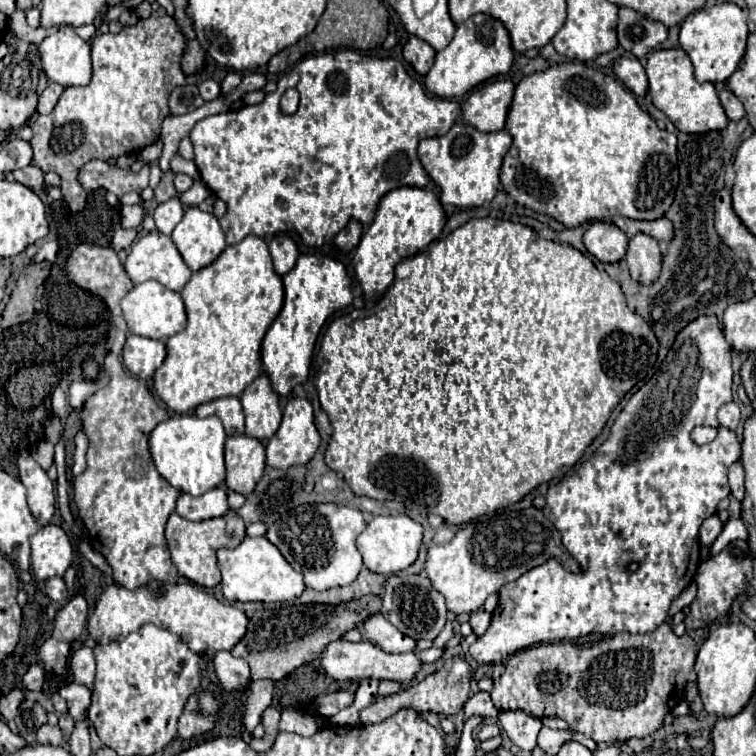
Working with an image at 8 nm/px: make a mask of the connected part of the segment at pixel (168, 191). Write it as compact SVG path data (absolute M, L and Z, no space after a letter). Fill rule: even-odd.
M171 171L161 177L159 187L155 189L155 203L157 203L157 205L161 205L161 203L173 199L173 195L177 195L177 191L175 191L175 187L173 187L173 177L175 177L175 173L171 173Z

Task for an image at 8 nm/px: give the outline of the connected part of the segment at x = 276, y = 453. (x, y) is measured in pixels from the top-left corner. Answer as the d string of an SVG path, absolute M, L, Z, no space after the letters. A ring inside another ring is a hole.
M293 397L283 409L281 427L267 443L267 461L277 469L305 465L315 455L319 441L311 403Z

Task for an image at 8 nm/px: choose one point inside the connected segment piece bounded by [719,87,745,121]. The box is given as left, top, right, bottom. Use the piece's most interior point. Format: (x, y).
(732, 105)

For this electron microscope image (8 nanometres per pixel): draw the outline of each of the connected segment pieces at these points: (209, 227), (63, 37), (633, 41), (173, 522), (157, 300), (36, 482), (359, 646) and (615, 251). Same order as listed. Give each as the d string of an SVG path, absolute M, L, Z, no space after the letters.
M197 207L187 209L181 223L173 229L171 239L193 273L209 267L209 263L213 263L227 247L217 217L199 211Z
M67 25L43 39L39 57L47 79L53 83L83 87L91 81L91 47Z
M621 7L617 39L625 51L633 53L635 57L643 57L667 39L667 29L659 21L653 21L629 7Z
M229 511L229 513L221 515L221 517L215 517L215 519L199 521L199 523L187 521L187 519L179 517L177 513L171 513L171 517L167 521L167 529L165 529L165 539L167 539L167 545L169 545L171 561L175 563L179 575L187 577L195 585L211 589L221 581L219 569L215 565L217 549L221 549L221 547L227 547L227 549L237 547L245 539L245 523L233 511Z
M145 281L145 283L135 285L123 297L121 309L123 309L123 317L127 321L129 331L133 335L141 335L141 337L149 337L149 339L167 341L175 333L183 331L185 323L187 323L187 315L185 315L185 307L183 307L181 295L175 293L175 291L169 291L159 281Z
M19 451L17 465L19 465L21 483L27 487L27 503L29 503L33 517L41 525L49 523L55 513L55 485L53 485L53 481L33 461L33 457L27 451Z
M345 639L329 643L329 647L323 651L323 655L317 661L325 673L333 679L365 679L365 677L375 677L375 679L391 679L391 681L399 681L399 683L409 683L415 677L419 677L421 673L421 659L415 653L401 653L401 655L391 655L381 651L377 645L369 643L369 641L361 641L361 643L349 643Z
M597 221L587 227L583 235L583 243L585 243L585 249L601 263L621 261L627 251L625 233L619 227L603 221Z

